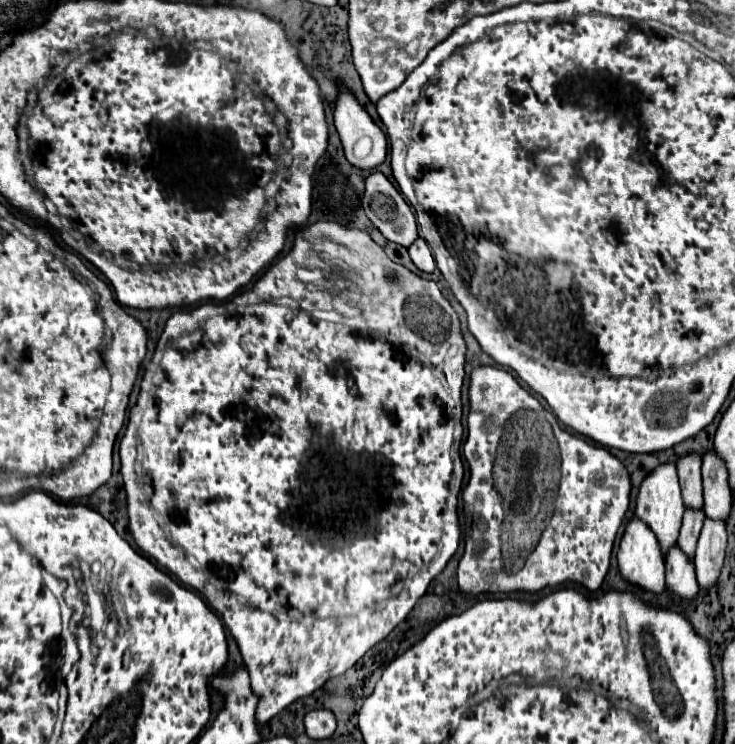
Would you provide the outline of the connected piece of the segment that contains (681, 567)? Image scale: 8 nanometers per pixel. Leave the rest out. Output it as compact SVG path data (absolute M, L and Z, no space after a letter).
M672 545L666 553L666 585L684 599L694 599L700 589L696 581L696 569L690 557L686 557L678 545Z

